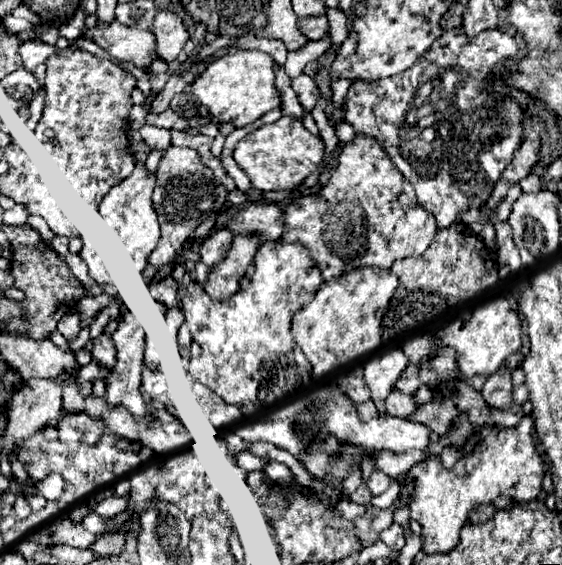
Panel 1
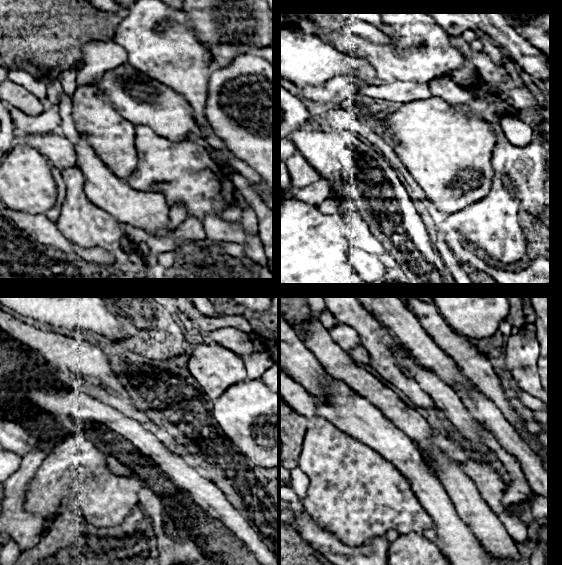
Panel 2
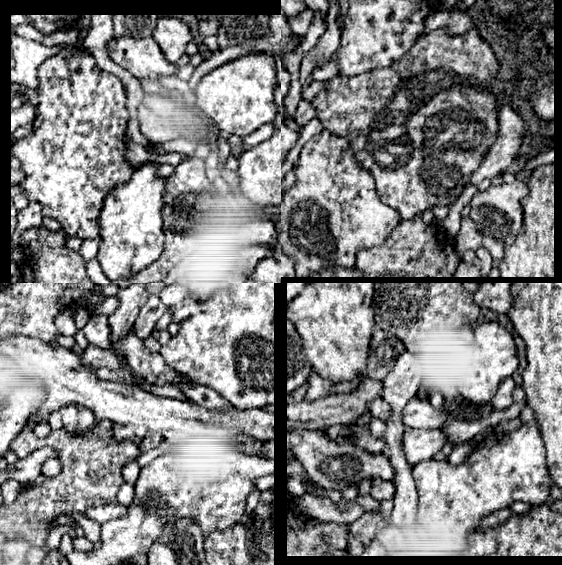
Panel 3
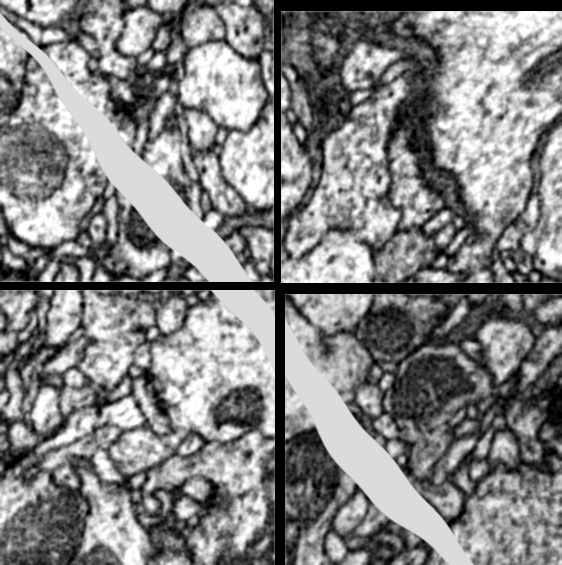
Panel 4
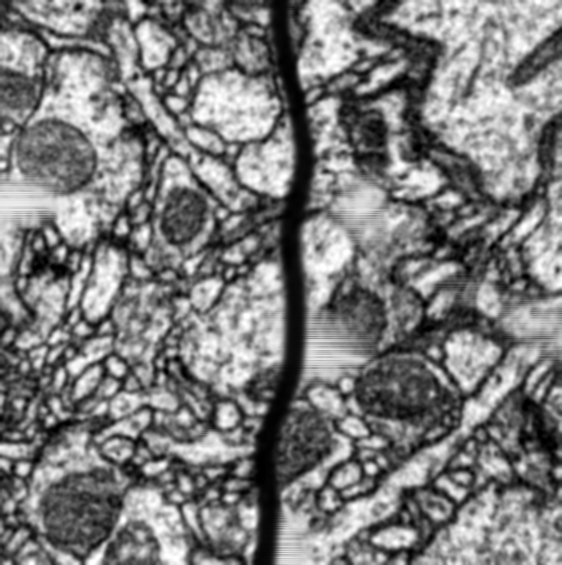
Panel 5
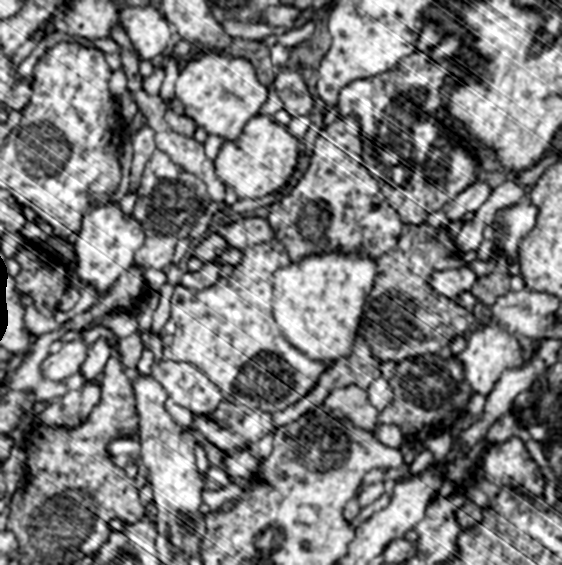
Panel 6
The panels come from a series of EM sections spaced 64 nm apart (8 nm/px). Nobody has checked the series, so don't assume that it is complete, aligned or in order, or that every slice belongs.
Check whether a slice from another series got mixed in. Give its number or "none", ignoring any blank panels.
2

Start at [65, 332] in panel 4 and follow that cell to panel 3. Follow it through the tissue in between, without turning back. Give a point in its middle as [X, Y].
[131, 238]

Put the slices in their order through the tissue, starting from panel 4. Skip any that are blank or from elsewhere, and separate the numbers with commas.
4, 5, 6, 1, 3

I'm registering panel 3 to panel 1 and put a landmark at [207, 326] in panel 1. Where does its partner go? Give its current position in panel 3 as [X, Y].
[185, 312]

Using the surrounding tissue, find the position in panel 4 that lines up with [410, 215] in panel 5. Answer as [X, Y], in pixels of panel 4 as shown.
[421, 236]

